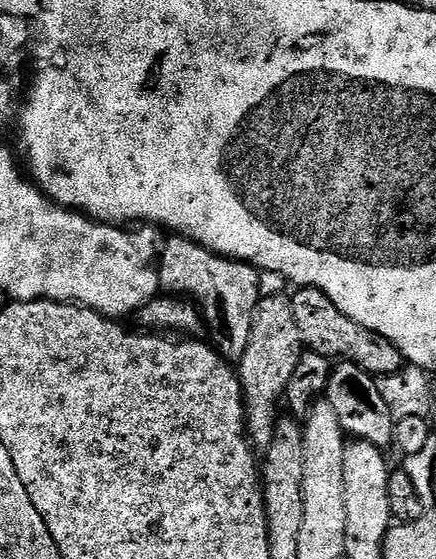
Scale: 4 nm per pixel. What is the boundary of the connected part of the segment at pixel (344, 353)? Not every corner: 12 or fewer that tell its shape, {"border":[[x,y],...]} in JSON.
{"border":[[318,288],[290,305],[309,351],[396,374],[402,352],[352,322]]}

